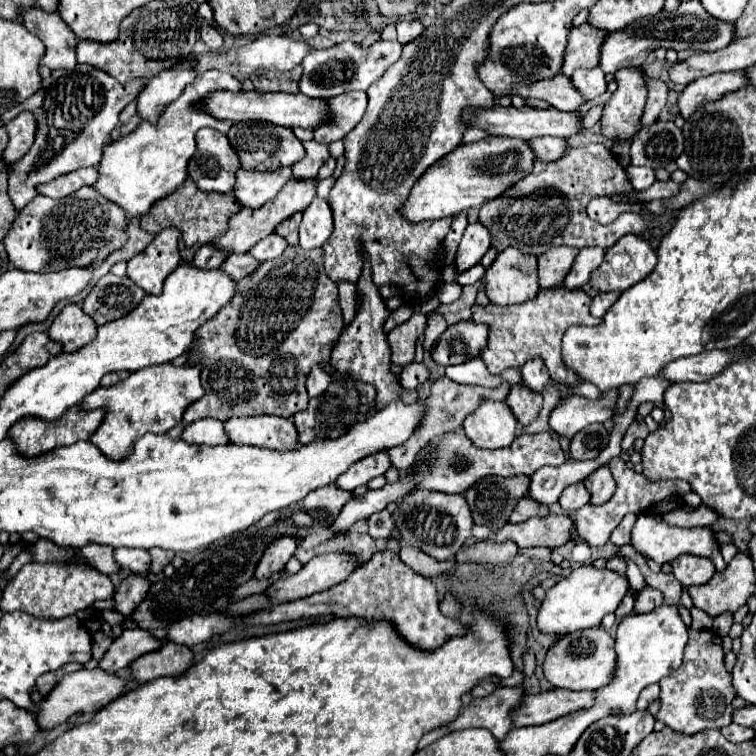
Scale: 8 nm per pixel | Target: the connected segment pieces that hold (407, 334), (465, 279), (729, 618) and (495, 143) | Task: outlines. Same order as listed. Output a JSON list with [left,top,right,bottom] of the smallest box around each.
[[387,314,427,367],[457,264,485,286],[713,612,733,638],[401,136,535,222]]

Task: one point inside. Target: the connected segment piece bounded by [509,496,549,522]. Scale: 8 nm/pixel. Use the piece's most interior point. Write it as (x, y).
(525, 509)

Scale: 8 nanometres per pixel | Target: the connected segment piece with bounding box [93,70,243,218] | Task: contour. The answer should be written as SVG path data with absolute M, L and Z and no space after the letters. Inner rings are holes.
M207 70L201 76L197 76L195 82L185 86L181 98L177 98L165 108L157 124L141 122L137 130L105 146L103 158L99 162L99 180L95 182L93 188L99 194L103 194L107 200L119 204L129 218L147 214L155 200L171 194L187 178L187 164L197 148L195 144L197 130L203 126L209 126L219 132L227 132L233 126L233 122L213 118L201 108L201 102L211 92L217 92L217 90L241 92L243 82L219 70Z

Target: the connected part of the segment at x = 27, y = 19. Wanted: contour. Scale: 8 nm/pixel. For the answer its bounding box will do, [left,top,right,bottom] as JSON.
[21,8,77,70]

